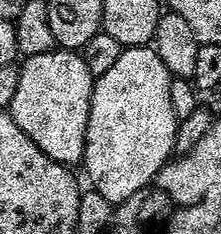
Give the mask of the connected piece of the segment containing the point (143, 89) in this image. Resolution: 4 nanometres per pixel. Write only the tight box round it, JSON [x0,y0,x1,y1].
[81,45,177,206]

